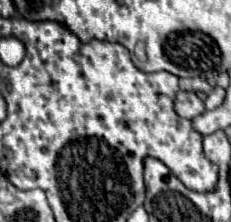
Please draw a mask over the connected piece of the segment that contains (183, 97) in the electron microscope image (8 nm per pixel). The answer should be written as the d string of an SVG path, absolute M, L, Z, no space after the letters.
M178 91L174 99L174 109L184 119L194 119L196 115L204 113L204 103L192 91Z

